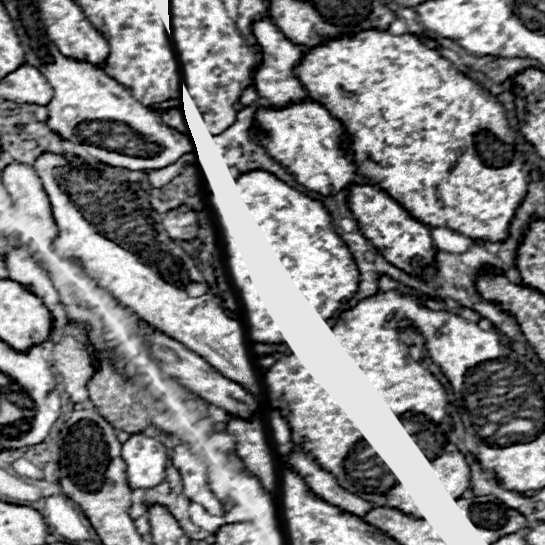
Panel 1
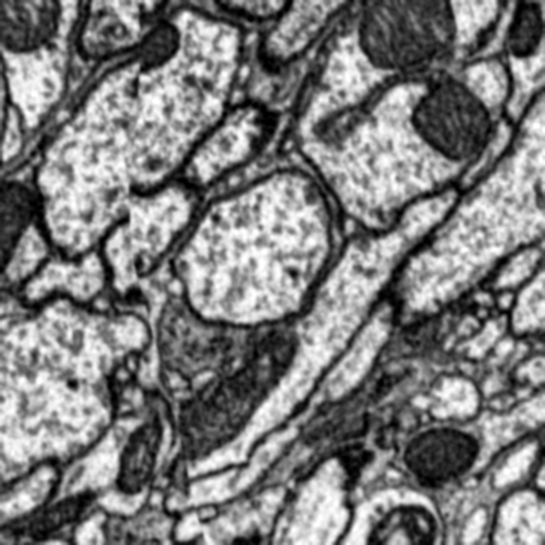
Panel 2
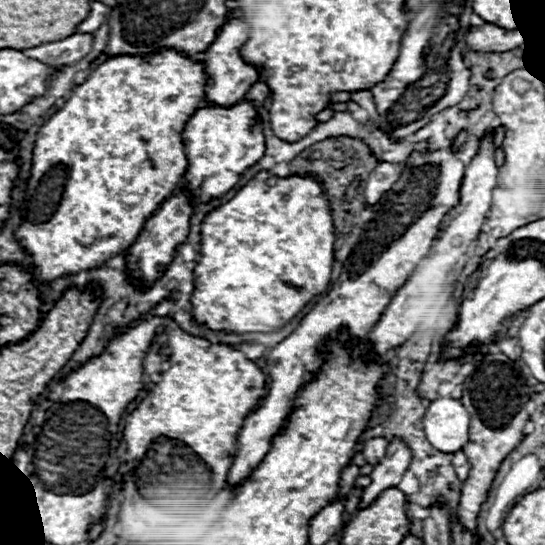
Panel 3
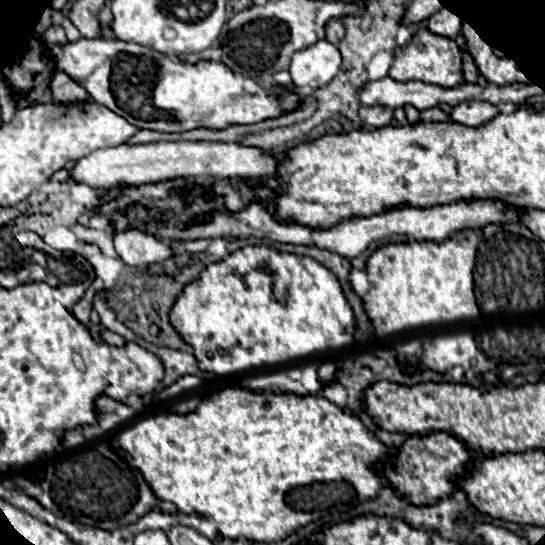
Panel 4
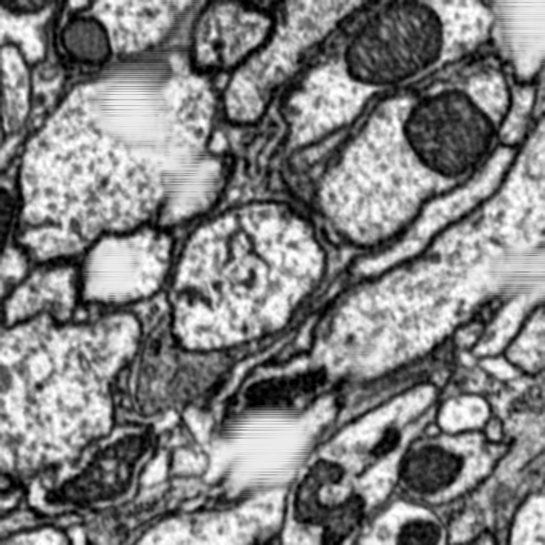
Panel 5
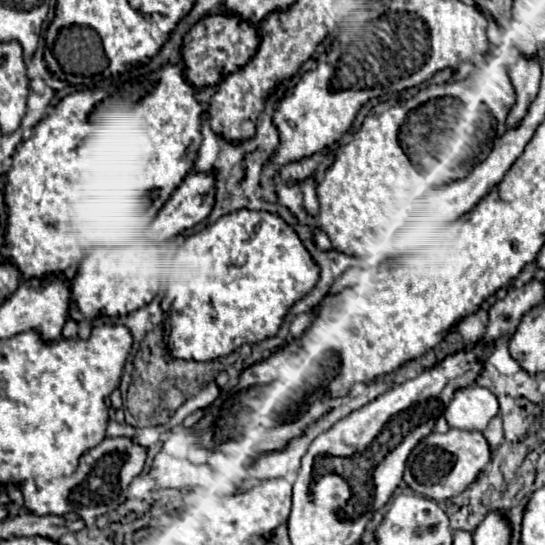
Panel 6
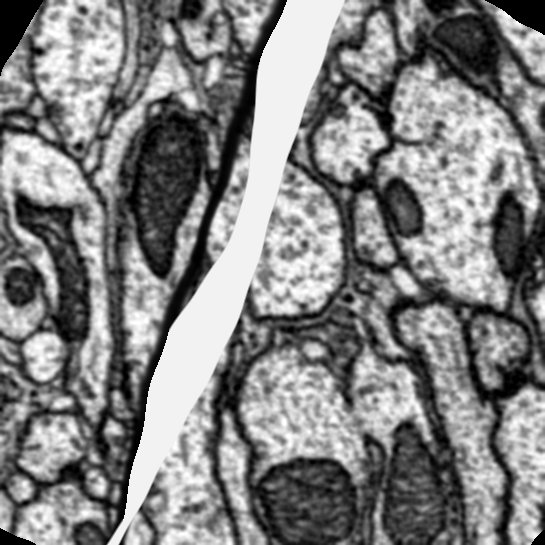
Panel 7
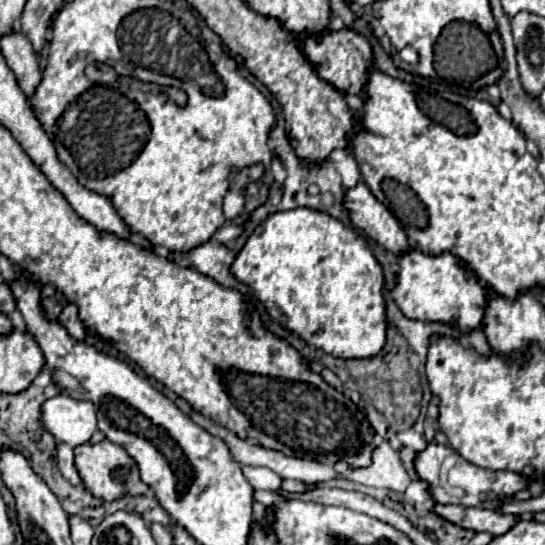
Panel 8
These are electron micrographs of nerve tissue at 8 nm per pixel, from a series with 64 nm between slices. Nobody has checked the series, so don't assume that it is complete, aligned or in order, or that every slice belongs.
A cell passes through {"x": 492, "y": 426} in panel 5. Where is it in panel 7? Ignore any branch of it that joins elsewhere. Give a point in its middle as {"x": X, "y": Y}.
{"x": 9, "y": 350}

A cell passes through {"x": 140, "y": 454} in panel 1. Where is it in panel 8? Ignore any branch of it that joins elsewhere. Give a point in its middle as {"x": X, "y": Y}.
{"x": 69, "y": 422}

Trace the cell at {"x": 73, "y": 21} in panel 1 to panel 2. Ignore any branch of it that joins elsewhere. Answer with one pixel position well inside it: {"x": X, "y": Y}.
{"x": 28, "y": 495}

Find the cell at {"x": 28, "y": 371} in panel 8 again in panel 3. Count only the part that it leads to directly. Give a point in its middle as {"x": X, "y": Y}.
{"x": 378, "y": 529}

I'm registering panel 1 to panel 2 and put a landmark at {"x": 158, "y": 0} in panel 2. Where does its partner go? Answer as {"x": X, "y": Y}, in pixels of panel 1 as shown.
{"x": 534, "y": 147}

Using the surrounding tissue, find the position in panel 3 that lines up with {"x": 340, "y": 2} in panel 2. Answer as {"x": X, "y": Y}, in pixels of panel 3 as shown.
{"x": 34, "y": 394}

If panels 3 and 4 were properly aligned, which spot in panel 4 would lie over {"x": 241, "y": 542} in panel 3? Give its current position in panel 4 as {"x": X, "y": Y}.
{"x": 524, "y": 173}

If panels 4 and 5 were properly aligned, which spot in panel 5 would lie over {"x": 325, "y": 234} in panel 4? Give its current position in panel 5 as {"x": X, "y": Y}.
{"x": 348, "y": 288}

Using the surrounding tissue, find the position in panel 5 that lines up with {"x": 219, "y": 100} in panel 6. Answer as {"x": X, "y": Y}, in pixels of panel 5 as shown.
{"x": 224, "y": 93}

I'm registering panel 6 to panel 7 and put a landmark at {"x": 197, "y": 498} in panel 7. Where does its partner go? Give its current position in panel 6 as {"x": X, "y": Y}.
{"x": 504, "y": 207}

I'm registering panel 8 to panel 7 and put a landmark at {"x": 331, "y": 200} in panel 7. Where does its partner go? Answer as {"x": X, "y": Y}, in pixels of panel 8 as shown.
{"x": 369, "y": 258}

